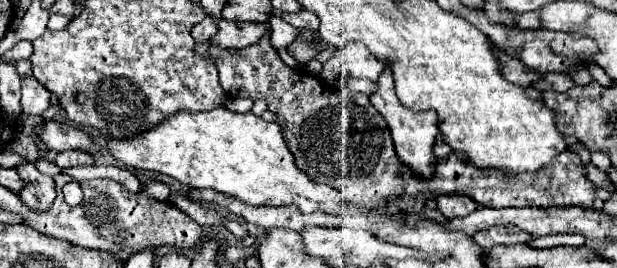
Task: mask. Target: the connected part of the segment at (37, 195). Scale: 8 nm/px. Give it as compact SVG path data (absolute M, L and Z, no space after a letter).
M34 163L20 165L16 169L20 177L26 181L26 187L20 191L20 199L24 205L30 205L32 211L46 211L52 207L52 201L56 199L54 179L48 175L42 175Z

